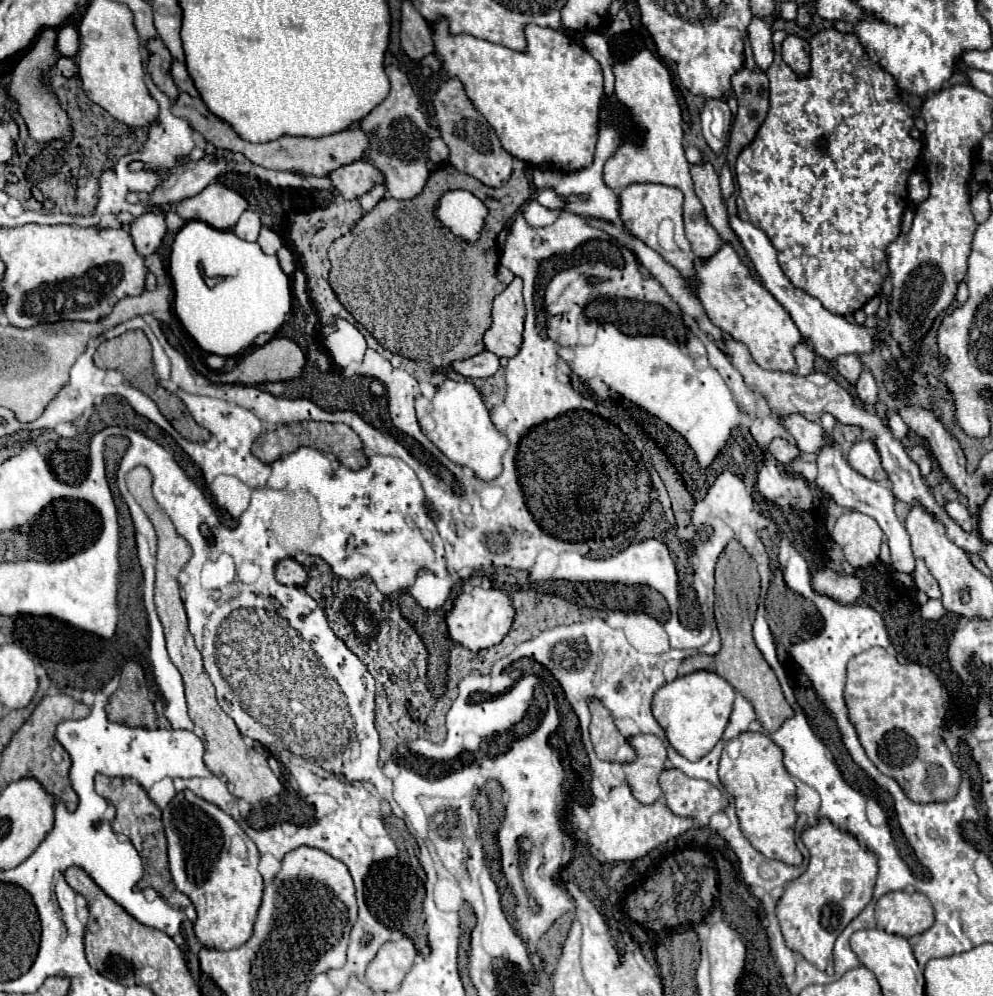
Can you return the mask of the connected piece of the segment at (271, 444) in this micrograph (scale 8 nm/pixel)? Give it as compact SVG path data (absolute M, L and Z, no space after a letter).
M299 421L299 423L287 423L287 425L279 425L277 429L273 431L263 431L255 443L253 443L253 455L257 459L261 459L263 463L273 463L277 457L283 457L291 451L295 451L297 447L301 445L307 445L307 447L313 447L317 451L323 451L323 453L331 453L335 455L341 465L349 467L349 469L361 469L367 465L367 457L363 453L363 445L361 445L361 439L357 437L357 433L345 425L345 423L321 423L321 421Z

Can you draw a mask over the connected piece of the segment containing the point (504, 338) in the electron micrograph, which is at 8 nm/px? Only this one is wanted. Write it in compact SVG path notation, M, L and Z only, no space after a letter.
M521 279L513 283L493 301L493 323L485 331L485 349L497 357L515 357L523 343L525 305L521 297Z

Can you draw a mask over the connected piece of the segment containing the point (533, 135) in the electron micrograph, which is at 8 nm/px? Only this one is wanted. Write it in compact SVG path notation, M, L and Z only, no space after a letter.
M445 17L431 23L431 37L435 53L443 59L441 71L449 79L459 79L473 107L489 121L495 129L503 149L537 167L557 171L583 171L593 165L597 129L599 129L599 107L603 97L603 71L601 65L571 37L559 29L543 29L539 25L525 25L525 51L513 51L487 43L469 35L451 35L449 21Z

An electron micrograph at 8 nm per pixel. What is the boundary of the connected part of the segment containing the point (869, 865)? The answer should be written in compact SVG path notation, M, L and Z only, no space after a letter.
M819 819L817 825L807 827L801 839L811 859L805 873L793 879L777 901L777 919L787 947L801 953L823 973L833 975L833 945L837 933L871 901L877 879L877 855L861 847L853 835L835 827L829 819Z

